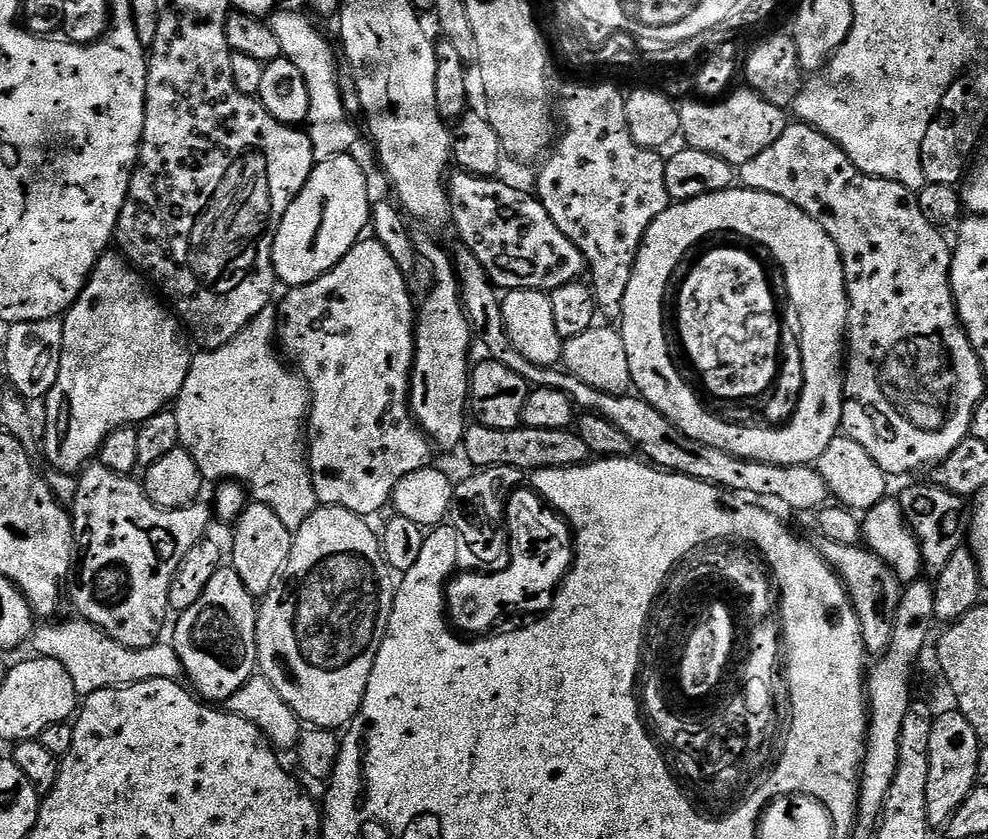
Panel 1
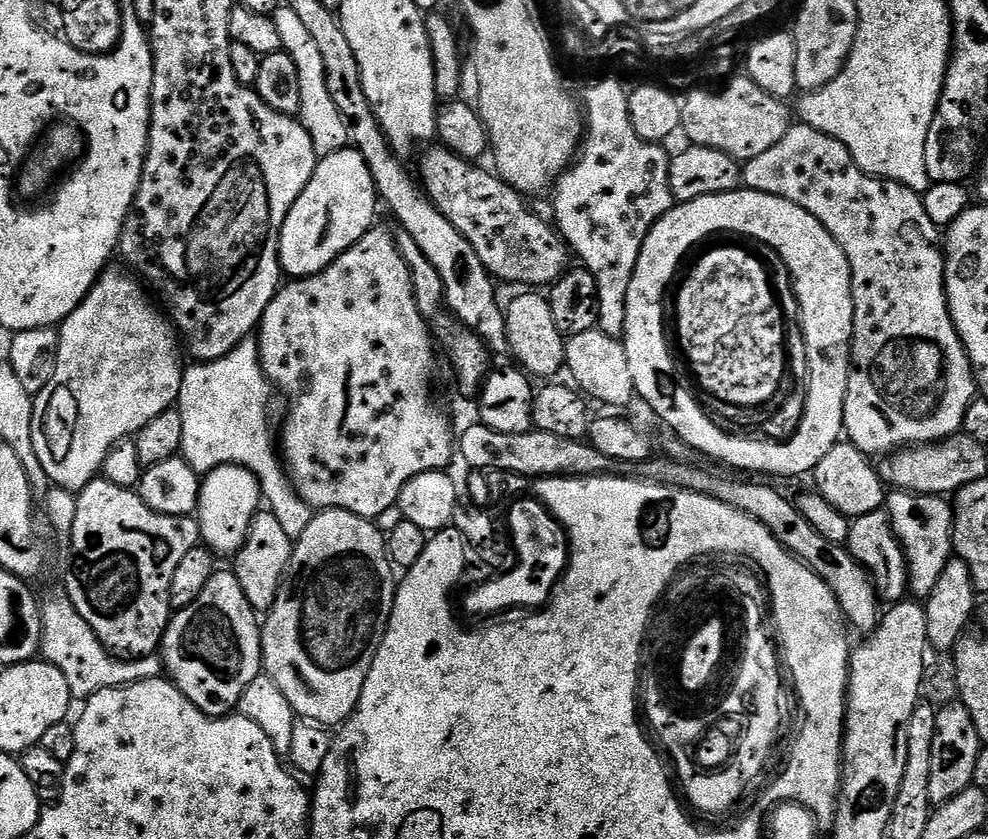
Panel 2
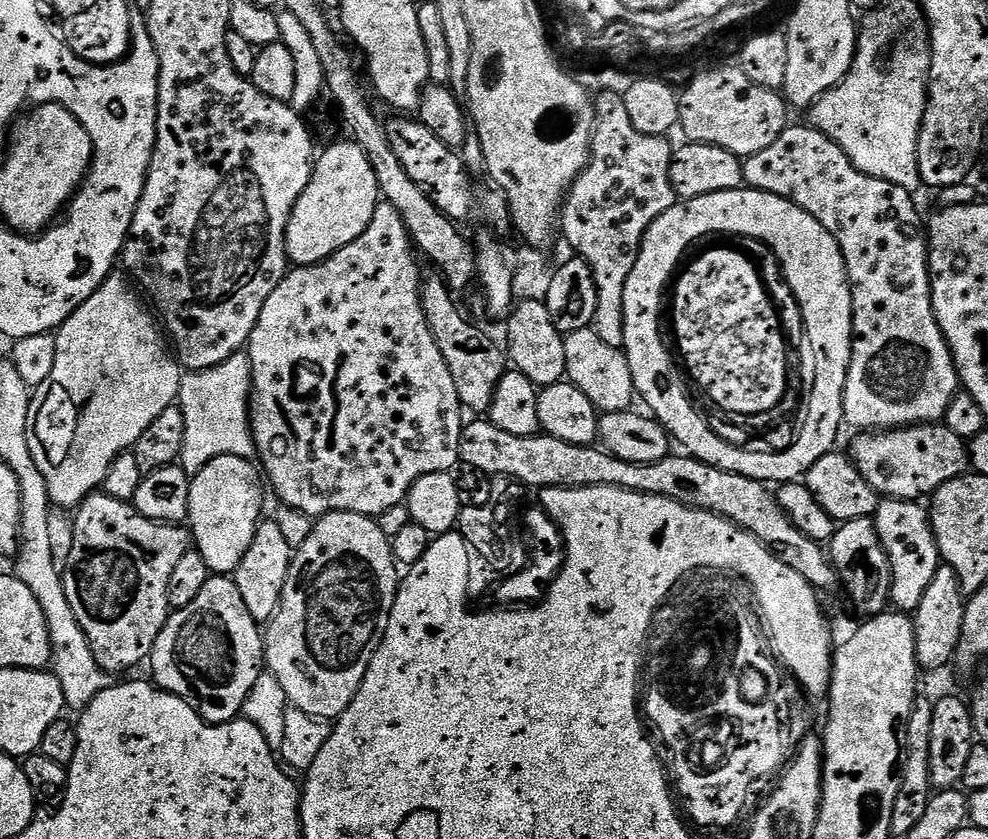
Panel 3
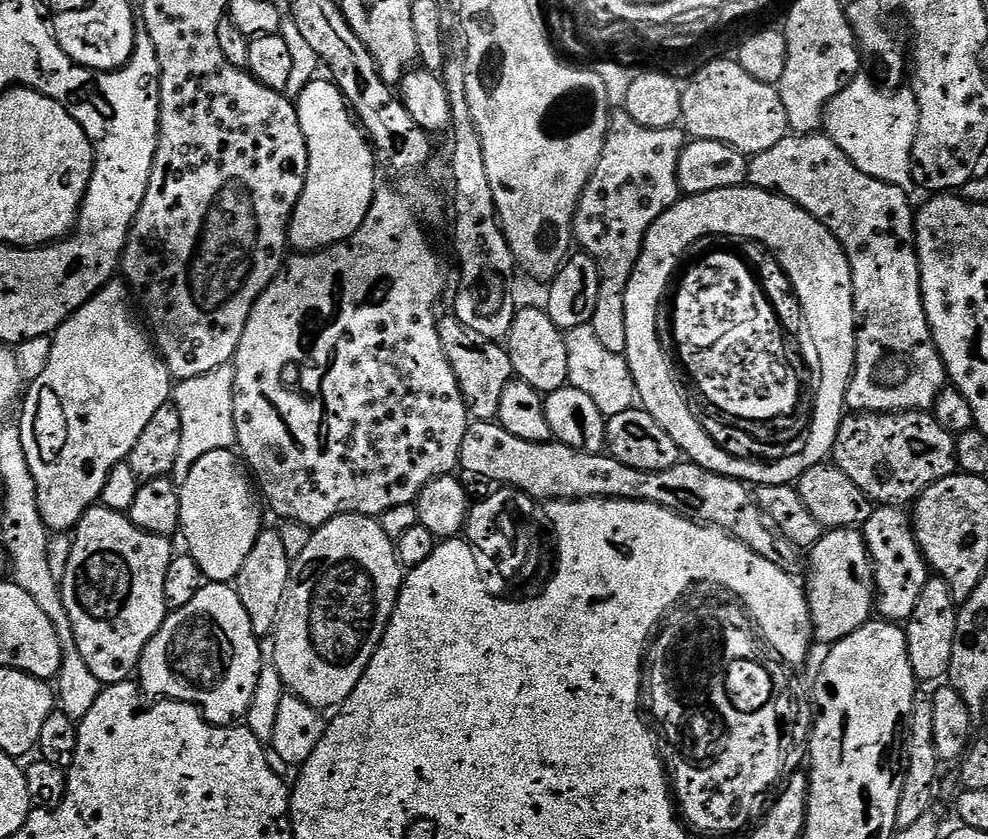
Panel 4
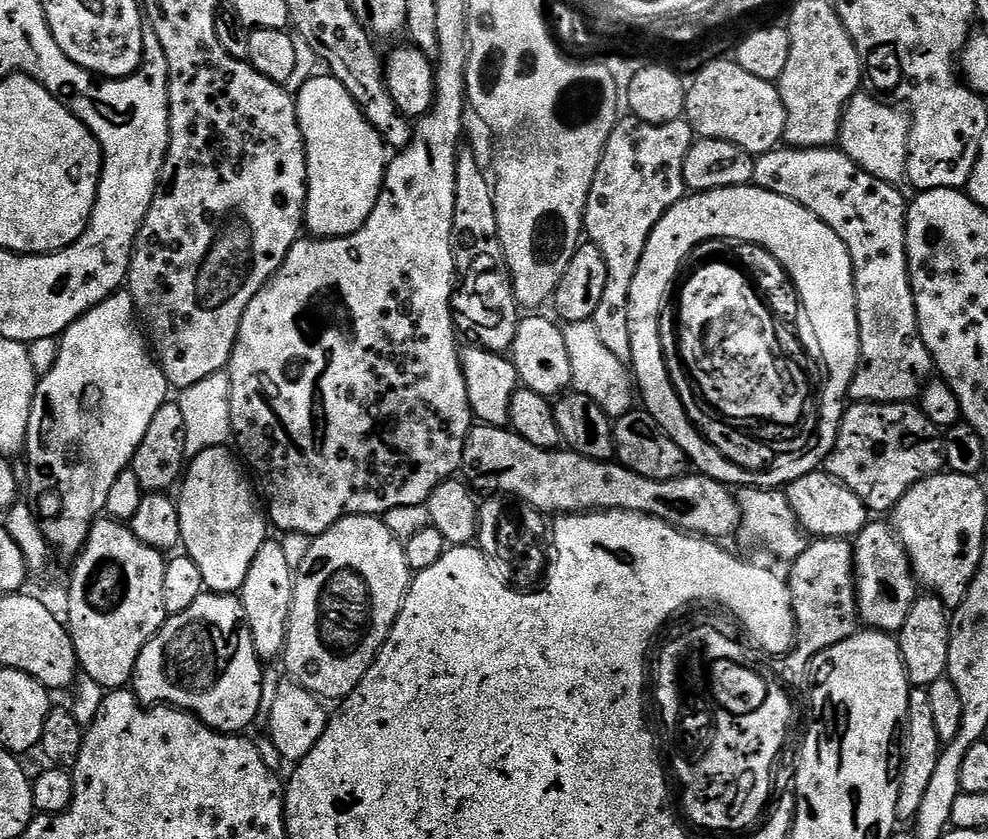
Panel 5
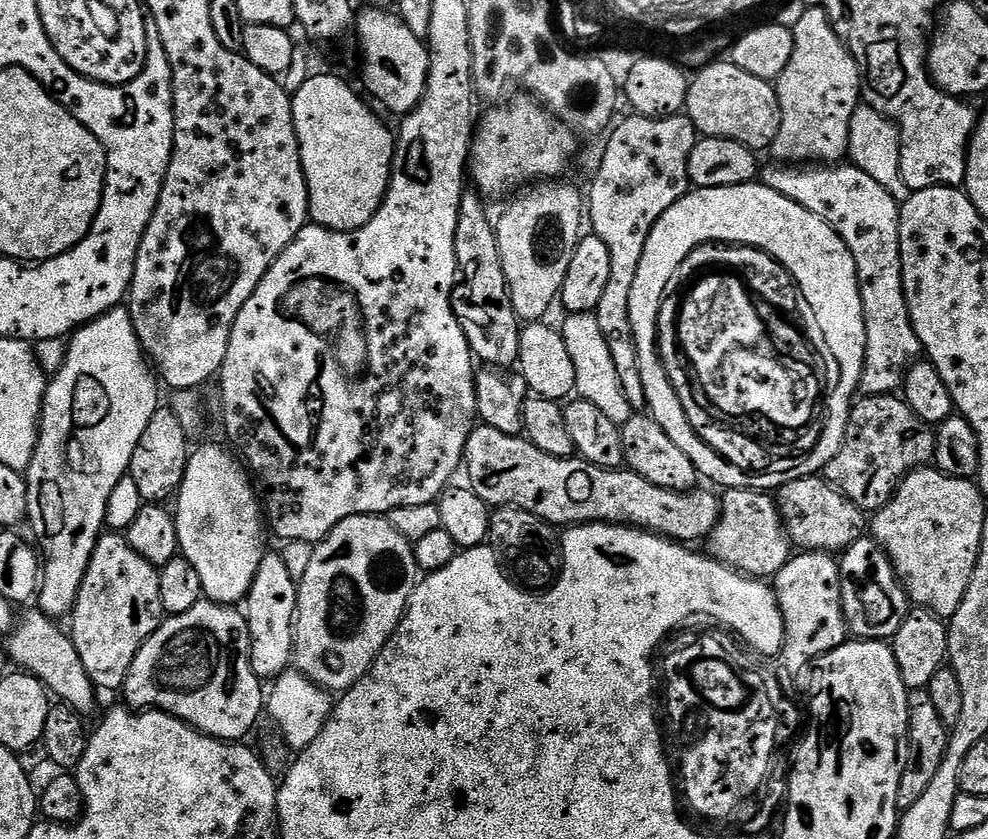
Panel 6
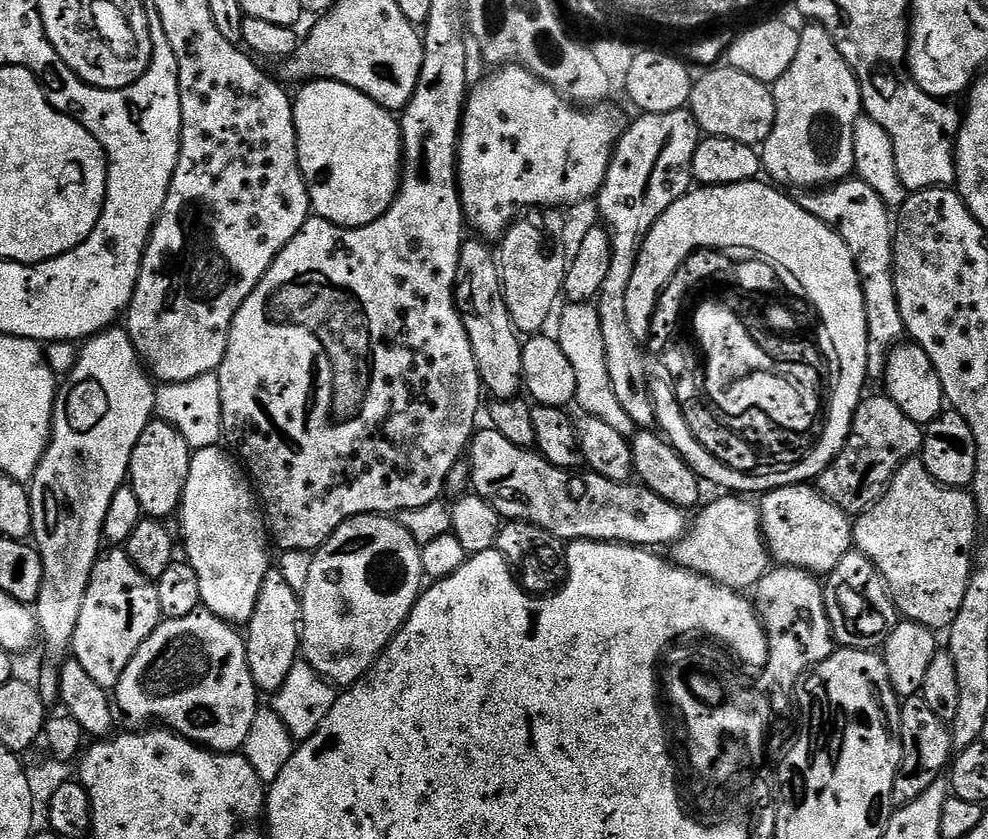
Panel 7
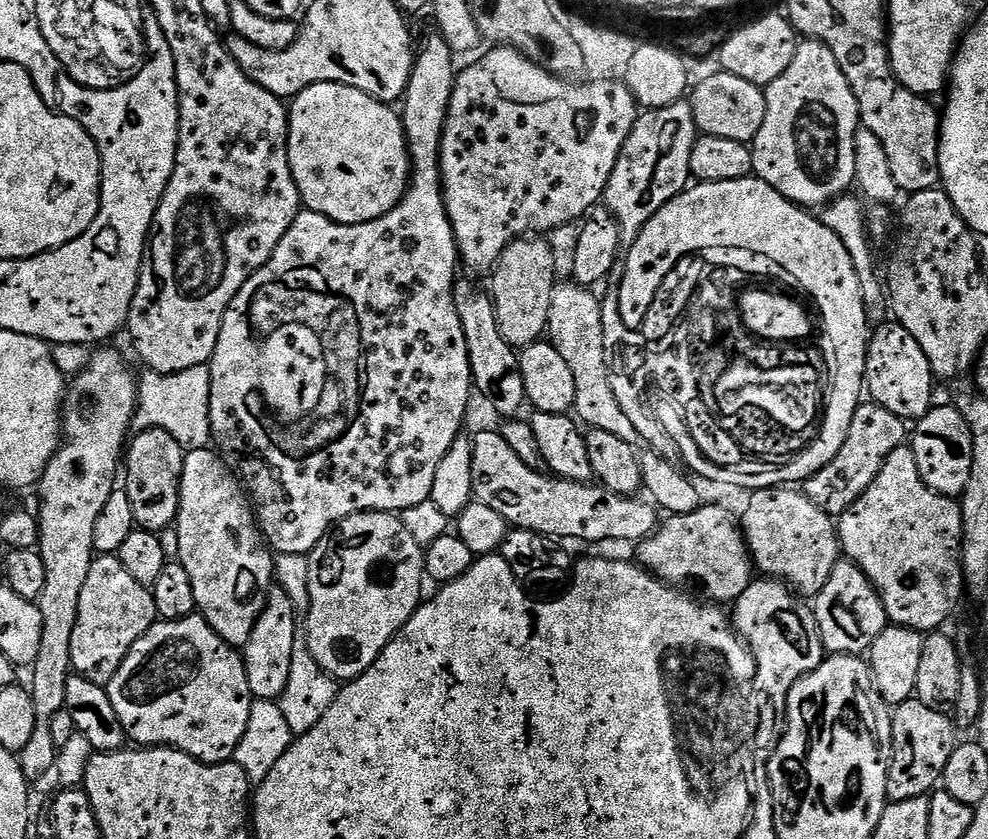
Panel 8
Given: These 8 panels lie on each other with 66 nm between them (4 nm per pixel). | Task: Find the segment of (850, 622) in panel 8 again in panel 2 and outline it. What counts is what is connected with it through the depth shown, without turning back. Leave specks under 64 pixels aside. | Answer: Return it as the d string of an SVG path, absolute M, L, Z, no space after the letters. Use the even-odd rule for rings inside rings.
M892 490L886 496L886 511L908 563L908 586L911 595L917 601L927 601L930 590L934 590L938 577L946 567L946 562L954 556L953 505L943 496Z

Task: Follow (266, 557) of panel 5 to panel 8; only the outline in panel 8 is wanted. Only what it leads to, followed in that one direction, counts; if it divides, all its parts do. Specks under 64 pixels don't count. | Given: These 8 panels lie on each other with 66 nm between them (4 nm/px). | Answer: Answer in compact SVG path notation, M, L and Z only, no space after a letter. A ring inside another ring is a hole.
M273 587L268 594L266 606L242 649L246 678L250 682L253 697L257 700L279 701L286 690L286 682L290 682L290 658L294 658L294 638L298 634L296 619L296 607L283 588Z

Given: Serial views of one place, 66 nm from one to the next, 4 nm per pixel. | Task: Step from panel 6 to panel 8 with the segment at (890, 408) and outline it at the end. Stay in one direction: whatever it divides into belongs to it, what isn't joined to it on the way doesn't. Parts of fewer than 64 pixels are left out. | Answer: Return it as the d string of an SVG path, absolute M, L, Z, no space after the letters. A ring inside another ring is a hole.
M861 402L856 407L854 422L850 422L850 434L846 434L846 442L842 442L842 450L822 470L818 470L808 480L803 481L802 491L818 510L827 516L838 518L866 490L882 470L882 466L894 454L894 450L905 447L906 421L898 418L898 414L890 414L883 406L875 402ZM905 428L905 432L904 432Z

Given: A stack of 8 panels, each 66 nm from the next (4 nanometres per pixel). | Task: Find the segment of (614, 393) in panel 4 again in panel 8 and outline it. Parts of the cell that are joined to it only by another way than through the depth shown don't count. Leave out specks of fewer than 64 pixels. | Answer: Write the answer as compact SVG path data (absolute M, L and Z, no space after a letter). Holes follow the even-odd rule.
M575 282L567 283L557 283L556 289L552 291L546 336L556 347L558 354L562 354L566 366L570 366L570 374L574 374L575 415L579 423L589 429L606 430L607 433L622 438L622 442L639 445L641 439L638 430L634 430L634 425L626 419L625 412L619 408L614 398L614 390L610 390L601 301L592 293L595 291L591 287Z

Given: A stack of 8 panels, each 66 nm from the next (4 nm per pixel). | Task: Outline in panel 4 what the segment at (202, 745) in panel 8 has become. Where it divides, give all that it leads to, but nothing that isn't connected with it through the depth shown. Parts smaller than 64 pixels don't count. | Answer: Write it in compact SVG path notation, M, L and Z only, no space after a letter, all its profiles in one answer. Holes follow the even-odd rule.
M205 583L198 594L186 606L169 611L164 624L154 634L140 659L138 683L152 698L180 700L183 704L193 704L199 708L205 720L221 726L232 726L252 708L252 699L256 696L256 687L260 684L260 671L266 664L266 656L260 653L260 644L256 641L258 630L242 606L239 591L231 583Z

